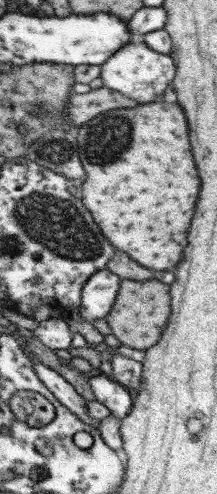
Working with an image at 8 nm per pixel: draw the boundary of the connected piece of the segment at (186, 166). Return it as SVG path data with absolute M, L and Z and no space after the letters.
M168 102L110 110L80 125L75 134L86 170L82 200L92 208L104 236L144 268L176 266L200 190L184 112Z

